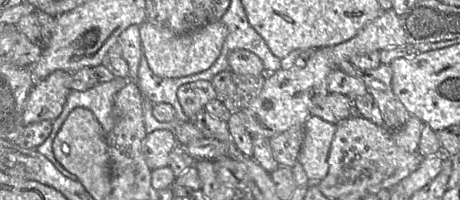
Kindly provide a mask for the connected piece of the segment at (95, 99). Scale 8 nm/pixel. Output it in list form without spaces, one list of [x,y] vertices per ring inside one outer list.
[[[114,78],[109,82],[101,82],[87,91],[70,91],[61,114],[52,122],[49,137],[36,148],[44,155],[64,176],[75,180],[75,176],[65,170],[53,154],[53,141],[70,112],[77,108],[90,110],[101,124],[105,134],[112,130],[117,110],[114,106],[115,95],[131,80],[129,78]]]

